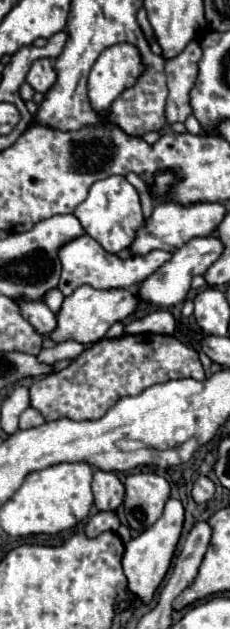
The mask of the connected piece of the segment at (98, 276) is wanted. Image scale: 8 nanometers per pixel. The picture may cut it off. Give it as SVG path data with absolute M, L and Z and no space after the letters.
M82 235L82 237L66 243L60 249L62 277L60 277L58 289L64 295L70 295L80 285L92 285L96 289L114 289L114 287L128 289L130 285L140 285L142 281L146 281L156 269L160 269L166 261L170 261L170 257L172 257L172 253L168 253L168 251L150 251L144 257L136 255L136 257L120 259L120 257L112 255L112 253L106 253L92 237Z

